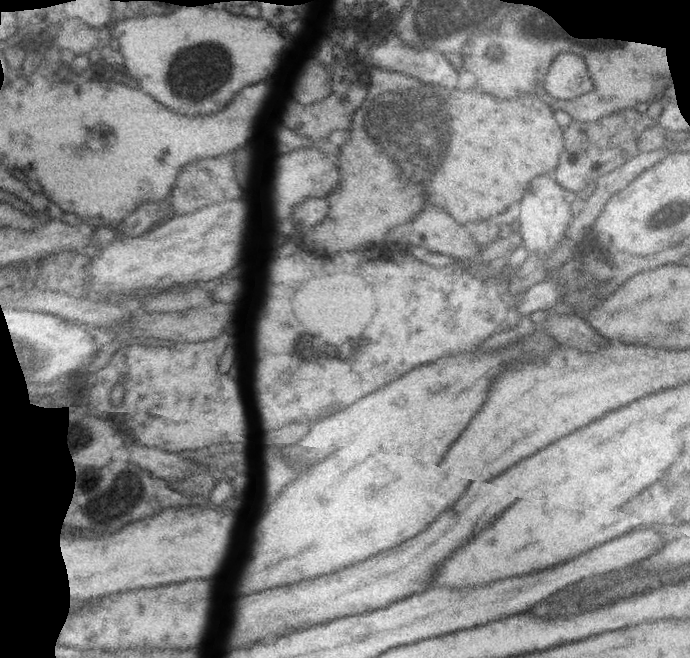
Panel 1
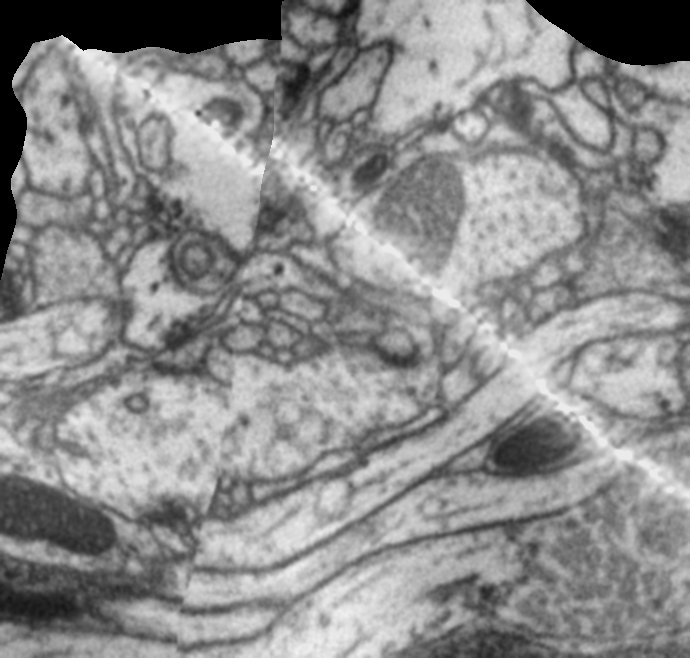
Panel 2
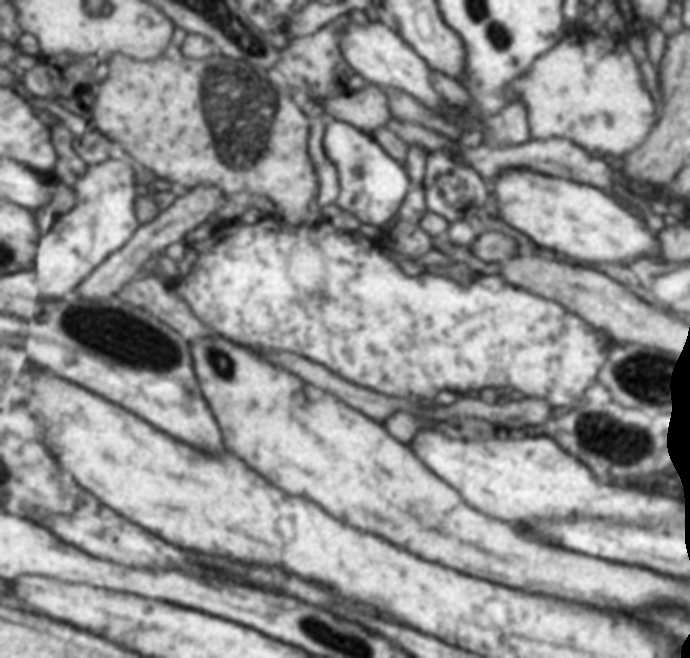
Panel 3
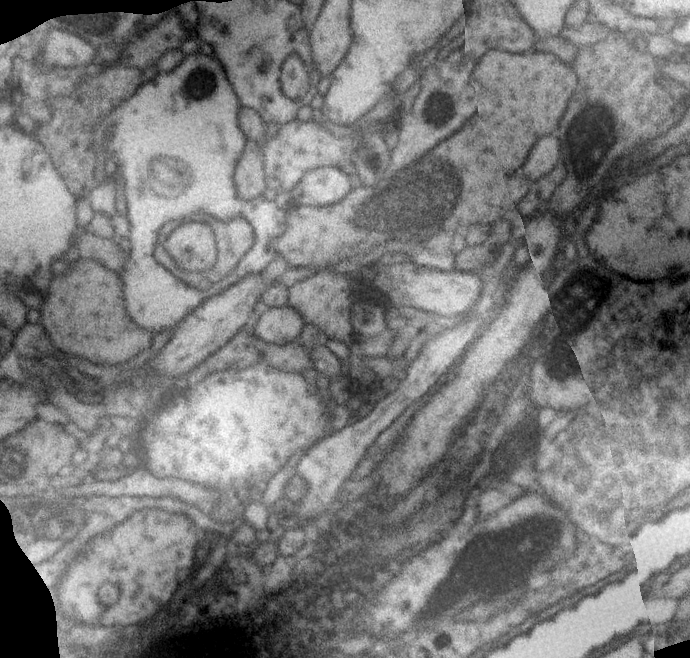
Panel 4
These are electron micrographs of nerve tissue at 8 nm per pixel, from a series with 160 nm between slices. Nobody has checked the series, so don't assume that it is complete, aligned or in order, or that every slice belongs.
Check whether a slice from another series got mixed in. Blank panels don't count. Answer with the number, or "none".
none

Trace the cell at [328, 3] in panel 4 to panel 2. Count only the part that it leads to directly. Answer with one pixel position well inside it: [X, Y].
[359, 86]

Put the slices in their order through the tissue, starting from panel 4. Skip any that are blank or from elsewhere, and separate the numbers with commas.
4, 2, 3, 1

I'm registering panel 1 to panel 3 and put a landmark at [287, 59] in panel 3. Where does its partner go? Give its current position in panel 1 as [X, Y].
[343, 94]

